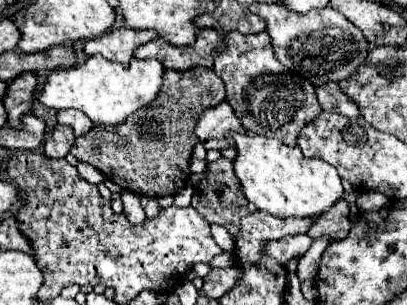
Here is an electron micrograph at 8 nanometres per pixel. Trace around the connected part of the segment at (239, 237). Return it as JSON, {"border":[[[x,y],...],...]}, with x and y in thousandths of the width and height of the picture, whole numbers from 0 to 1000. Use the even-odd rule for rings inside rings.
{"border":[[[629,689],[595,715],[595,754],[575,774],[585,846],[609,846],[609,826],[639,826],[639,807],[654,787],[698,780],[708,767],[752,767],[762,741],[762,715],[683,715]]]}

